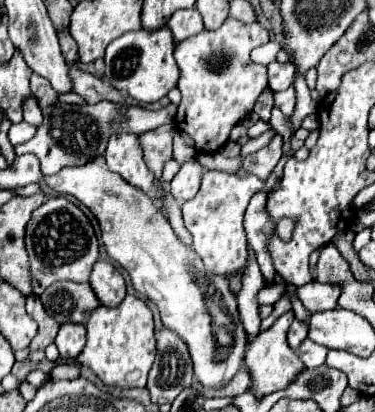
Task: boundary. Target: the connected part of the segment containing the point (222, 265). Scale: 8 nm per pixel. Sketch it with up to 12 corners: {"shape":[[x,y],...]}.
{"shape":[[309,131],[266,181],[206,171],[182,205],[192,247],[208,271],[246,263],[242,219],[256,191],[270,193]]}

